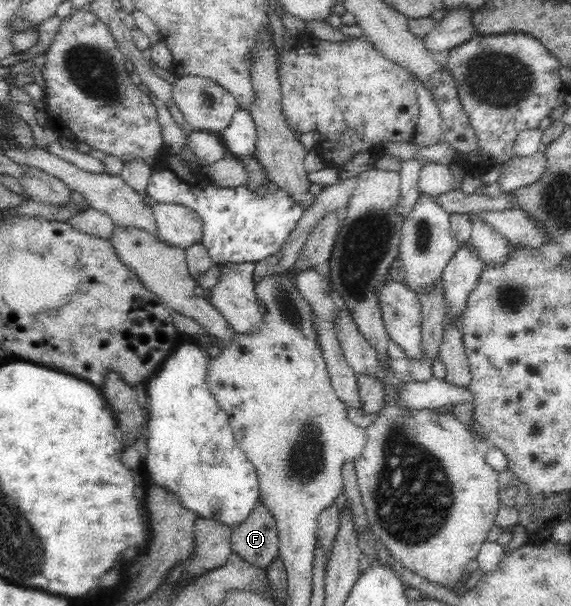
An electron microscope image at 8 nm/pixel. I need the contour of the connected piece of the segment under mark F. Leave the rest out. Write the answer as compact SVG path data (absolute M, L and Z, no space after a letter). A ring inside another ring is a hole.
M261 498L240 525L233 528L232 551L244 561L267 568L279 557L279 529Z

